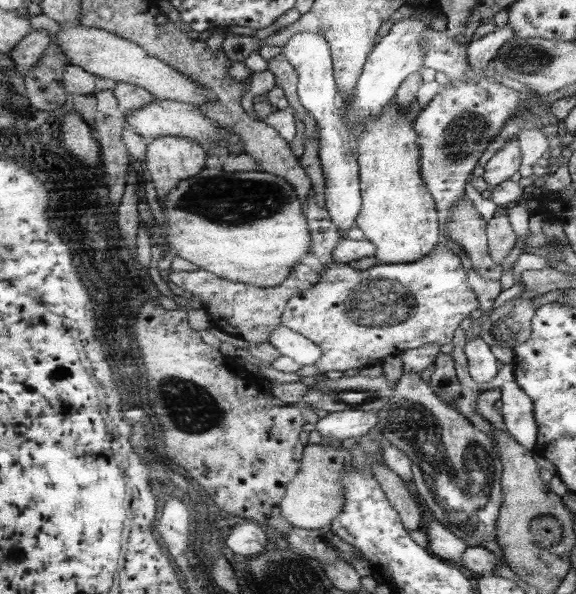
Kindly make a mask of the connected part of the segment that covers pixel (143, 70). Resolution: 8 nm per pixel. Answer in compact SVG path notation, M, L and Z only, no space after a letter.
M83 24L73 27L61 27L59 33L51 35L52 41L58 43L71 64L99 77L132 83L151 92L157 99L169 99L191 105L204 105L210 93L203 84L181 73L168 62L150 55L142 46L117 34L96 26Z

